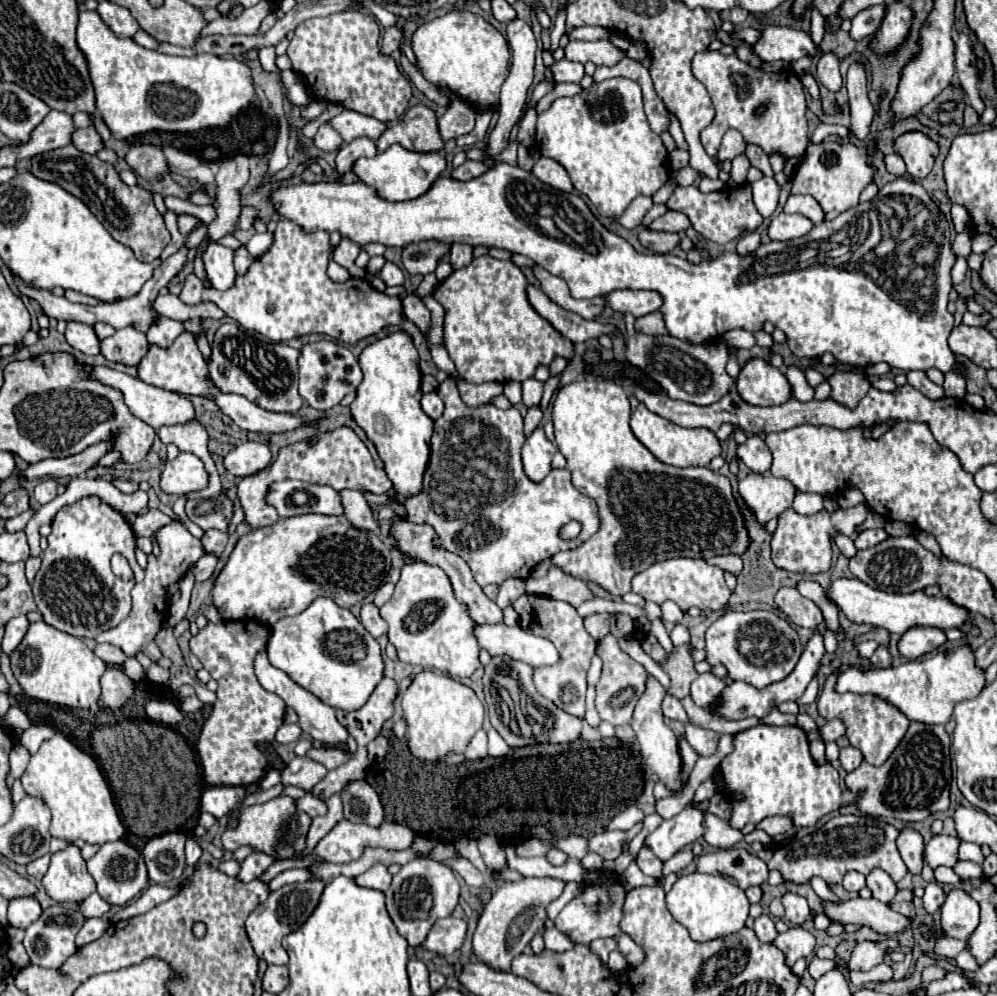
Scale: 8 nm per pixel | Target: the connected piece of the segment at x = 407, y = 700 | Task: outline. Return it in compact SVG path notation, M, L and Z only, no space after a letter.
M430 669L412 677L410 687L402 695L402 709L408 723L410 751L414 757L424 761L436 761L448 751L462 753L470 737L482 727L484 721L484 707L470 687Z

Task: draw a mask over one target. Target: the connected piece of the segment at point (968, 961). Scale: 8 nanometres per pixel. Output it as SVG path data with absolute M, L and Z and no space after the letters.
M968 949L960 951L954 961L956 961L956 965L958 965L962 971L976 971L976 969L980 969L980 965L976 963L976 959L972 957L972 953L970 953Z

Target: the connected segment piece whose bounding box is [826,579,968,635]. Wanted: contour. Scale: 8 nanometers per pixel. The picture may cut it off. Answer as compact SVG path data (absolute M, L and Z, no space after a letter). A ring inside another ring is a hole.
M836 579L834 583L828 585L826 595L850 621L860 623L860 625L866 623L866 625L874 625L874 627L884 627L898 635L902 635L908 627L914 627L914 625L952 629L952 627L960 627L964 621L968 621L966 609L954 605L946 597L928 597L928 595L924 595L924 591L916 591L916 593L908 593L908 595L884 593L880 589L868 587L860 579Z

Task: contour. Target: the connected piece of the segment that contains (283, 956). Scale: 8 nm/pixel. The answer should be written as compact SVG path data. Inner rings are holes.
M316 879L306 883L284 885L272 891L268 899L250 913L250 917L246 919L246 931L260 959L264 959L266 963L276 963L276 965L288 963L288 953L284 951L280 941L288 933L294 933L296 929L300 929L300 925L304 925L304 921L312 915L312 909L316 909L316 901L320 901L320 893L324 891L324 885L326 885L324 881L316 881Z

